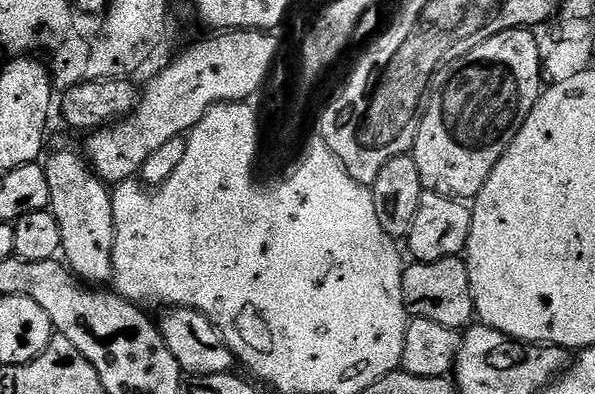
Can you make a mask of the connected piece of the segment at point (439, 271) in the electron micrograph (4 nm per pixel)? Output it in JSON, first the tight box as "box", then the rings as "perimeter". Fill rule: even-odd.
{"box":[402,257,476,328],"perimeter":[[[460,257],[433,263],[409,262],[402,277],[402,297],[409,316],[434,321],[447,327],[467,328],[473,322],[476,313],[476,306],[470,293],[468,267]]]}

